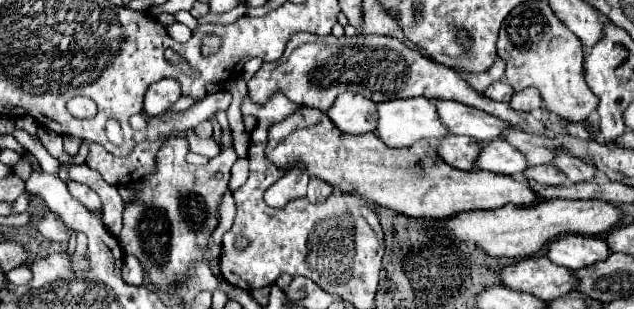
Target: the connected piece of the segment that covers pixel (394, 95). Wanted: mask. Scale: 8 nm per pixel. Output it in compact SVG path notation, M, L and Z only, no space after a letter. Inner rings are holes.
M297 35L287 43L287 49L279 61L263 63L261 69L247 81L249 95L255 103L263 103L271 93L283 91L293 103L317 107L327 111L337 95L345 91L361 93L371 101L391 101L405 97L435 97L435 99L453 99L471 107L477 107L489 115L509 121L515 129L525 129L533 135L549 135L547 127L529 113L511 109L507 103L491 101L477 91L473 91L453 69L435 63L429 57L423 57L419 51L409 49L405 43L385 35L355 35L355 37L307 37Z

